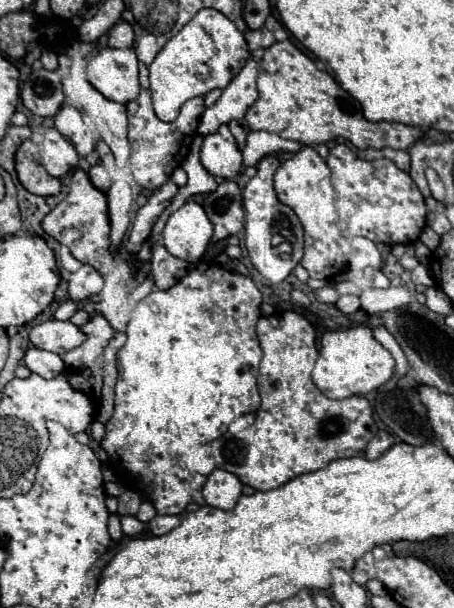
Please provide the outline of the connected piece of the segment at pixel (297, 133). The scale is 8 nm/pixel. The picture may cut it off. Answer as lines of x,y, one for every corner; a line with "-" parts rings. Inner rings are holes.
276,41
268,47
268,67
258,77
258,99
248,107
242,127
248,131
272,131
284,139
294,139
304,145
328,143
330,139
348,139
354,147
394,147
408,149
422,131
412,125
392,123
392,121
368,121
360,113
356,99
340,89
330,73
316,69
314,61
298,51
290,41

